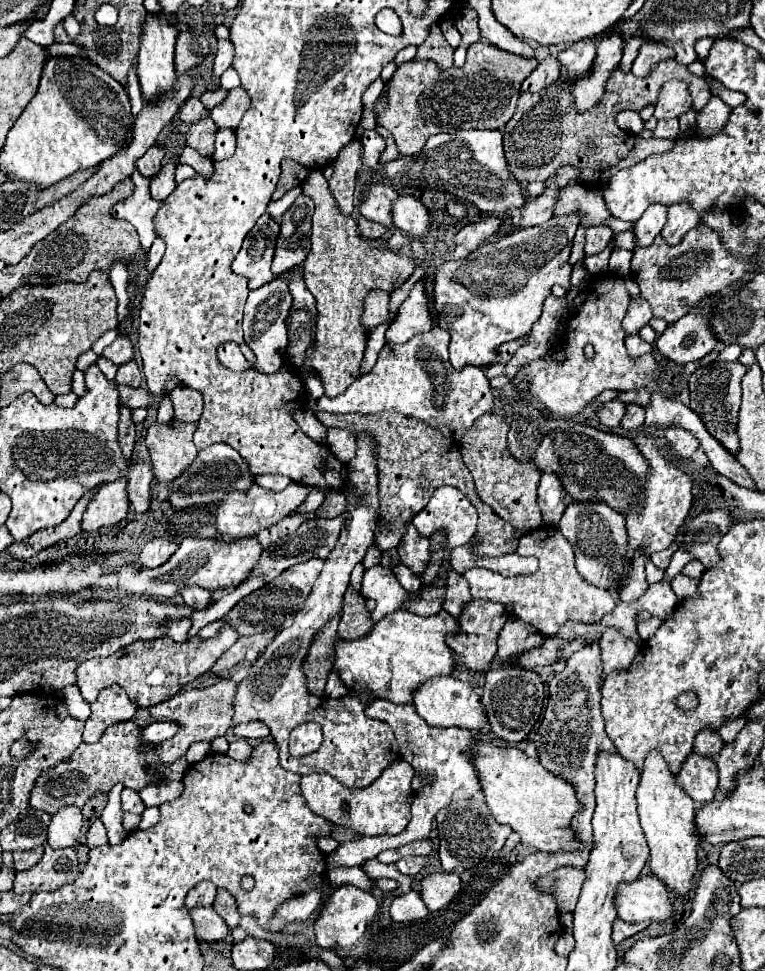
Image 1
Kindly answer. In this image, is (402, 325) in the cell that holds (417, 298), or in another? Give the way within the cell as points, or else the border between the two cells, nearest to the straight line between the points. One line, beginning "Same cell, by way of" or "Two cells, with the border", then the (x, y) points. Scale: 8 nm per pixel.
Same cell, by way of (409, 311)

